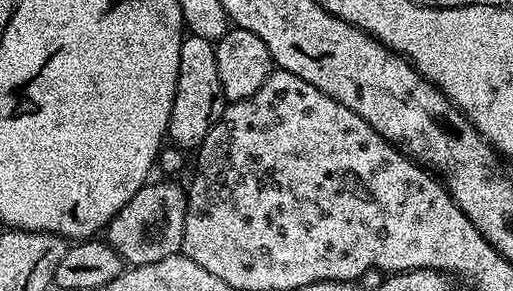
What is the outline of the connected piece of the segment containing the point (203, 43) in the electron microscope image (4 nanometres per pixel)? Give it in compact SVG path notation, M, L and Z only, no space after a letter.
M189 34L180 46L178 81L172 102L172 112L168 117L167 138L180 149L199 148L200 142L204 140L206 133L210 133L210 129L224 112L225 106L226 100L222 93L222 85L218 81L214 43Z

